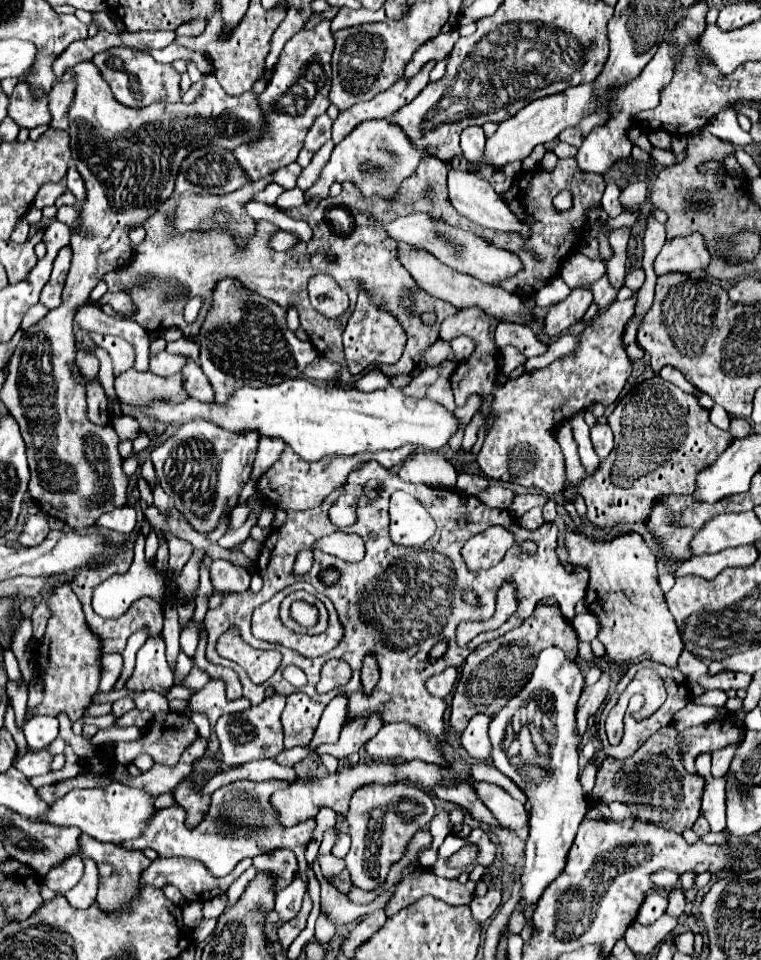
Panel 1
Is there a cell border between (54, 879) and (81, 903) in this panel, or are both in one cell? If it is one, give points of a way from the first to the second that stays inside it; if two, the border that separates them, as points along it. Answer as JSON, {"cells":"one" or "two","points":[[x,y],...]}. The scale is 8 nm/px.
{"cells":"two","points":[[64,895],[81,880],[84,871],[83,857]]}

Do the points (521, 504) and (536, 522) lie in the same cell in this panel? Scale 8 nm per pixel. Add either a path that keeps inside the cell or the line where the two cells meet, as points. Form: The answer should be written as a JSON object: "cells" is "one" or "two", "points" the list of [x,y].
{"cells":"two","points":[[518,520],[523,515],[525,515],[527,511],[530,511],[535,507],[542,508]]}

